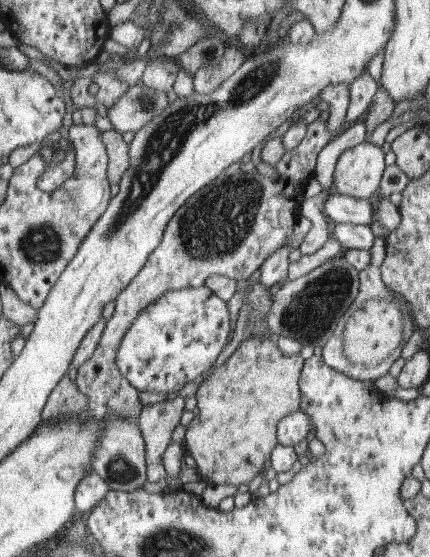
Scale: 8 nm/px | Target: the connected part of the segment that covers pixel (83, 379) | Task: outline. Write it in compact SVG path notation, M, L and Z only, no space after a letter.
M318 118L308 124L305 136L297 147L286 150L278 165L274 166L277 178L263 177L257 171L239 171L227 177L221 175L204 186L177 210L165 230L164 239L148 258L144 269L119 295L115 311L107 321L98 347L78 369L75 384L81 394L89 397L88 410L95 422L107 412L121 414L127 419L138 419L143 405L139 393L117 369L116 354L129 327L137 320L141 310L147 309L163 294L183 288L204 286L209 277L221 275L238 282L253 278L265 260L279 251L294 232L301 216L305 186L316 170L319 151L332 139L327 120Z

